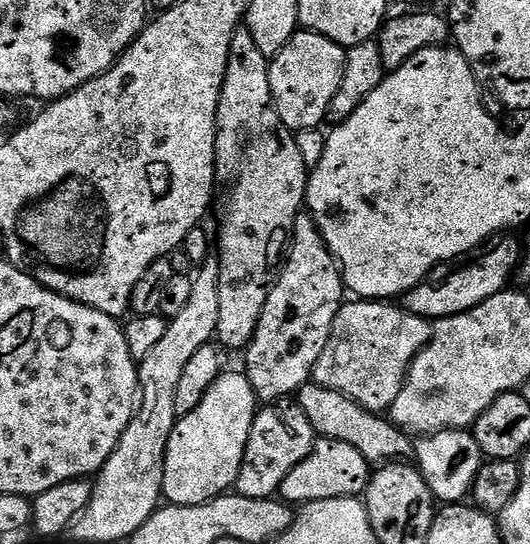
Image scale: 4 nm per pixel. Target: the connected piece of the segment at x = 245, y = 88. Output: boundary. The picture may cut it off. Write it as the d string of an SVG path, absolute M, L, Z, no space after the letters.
M241 25L230 41L230 57L226 61L226 77L222 81L216 118L216 174L221 184L229 183L228 192L224 195L224 216L220 219L220 240L214 243L215 250L216 247L220 250L220 308L215 338L221 348L229 347L239 352L247 348L248 342L256 335L266 297L270 297L282 270L282 260L290 246L294 221L305 210L310 163L304 160L296 139L293 132L282 126L272 106L269 56L258 49L248 26Z

